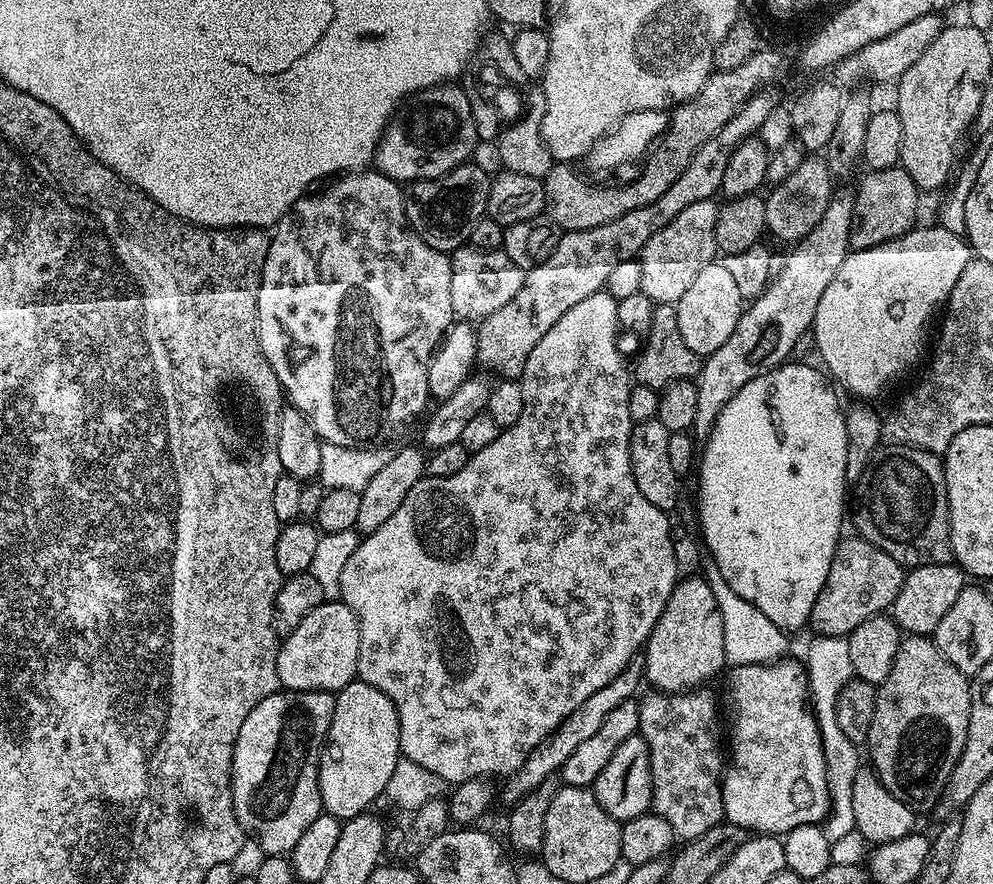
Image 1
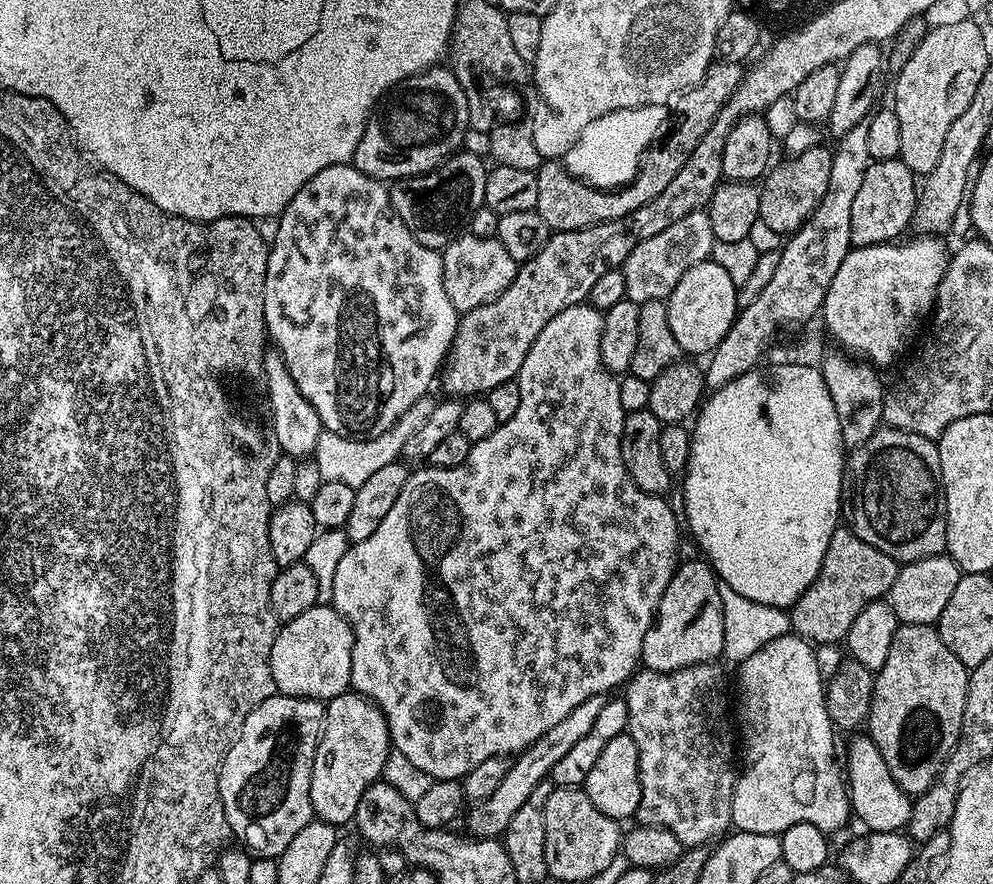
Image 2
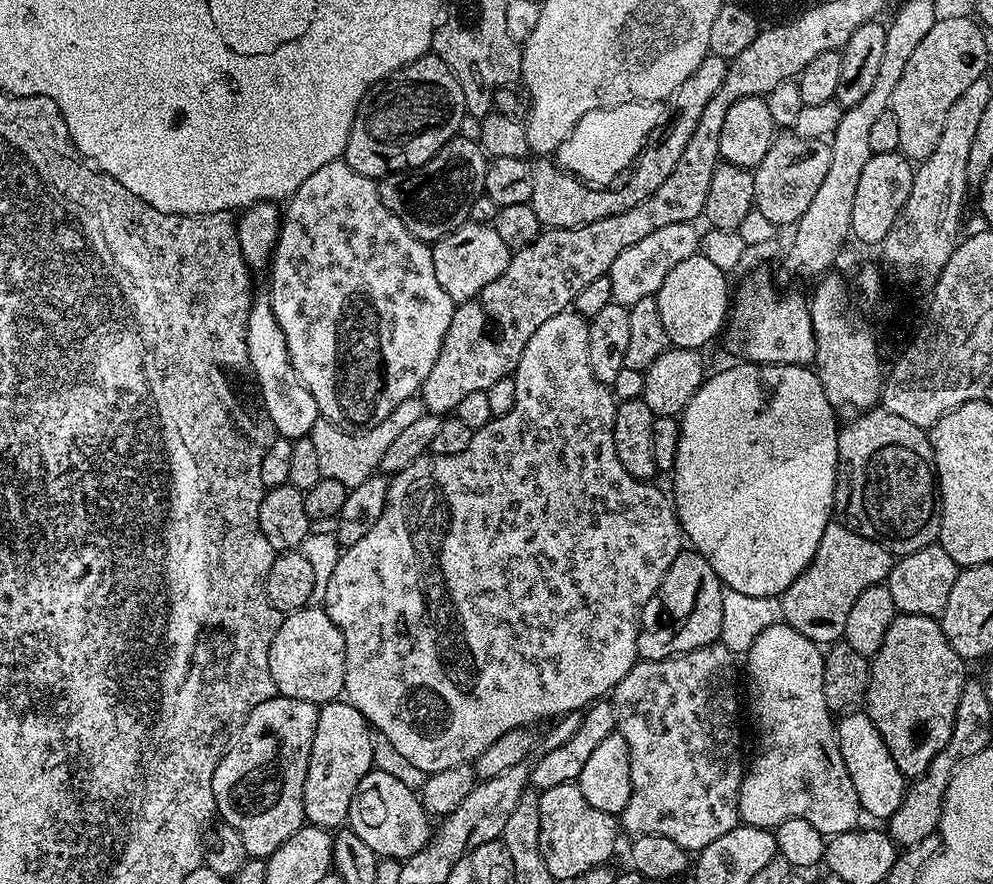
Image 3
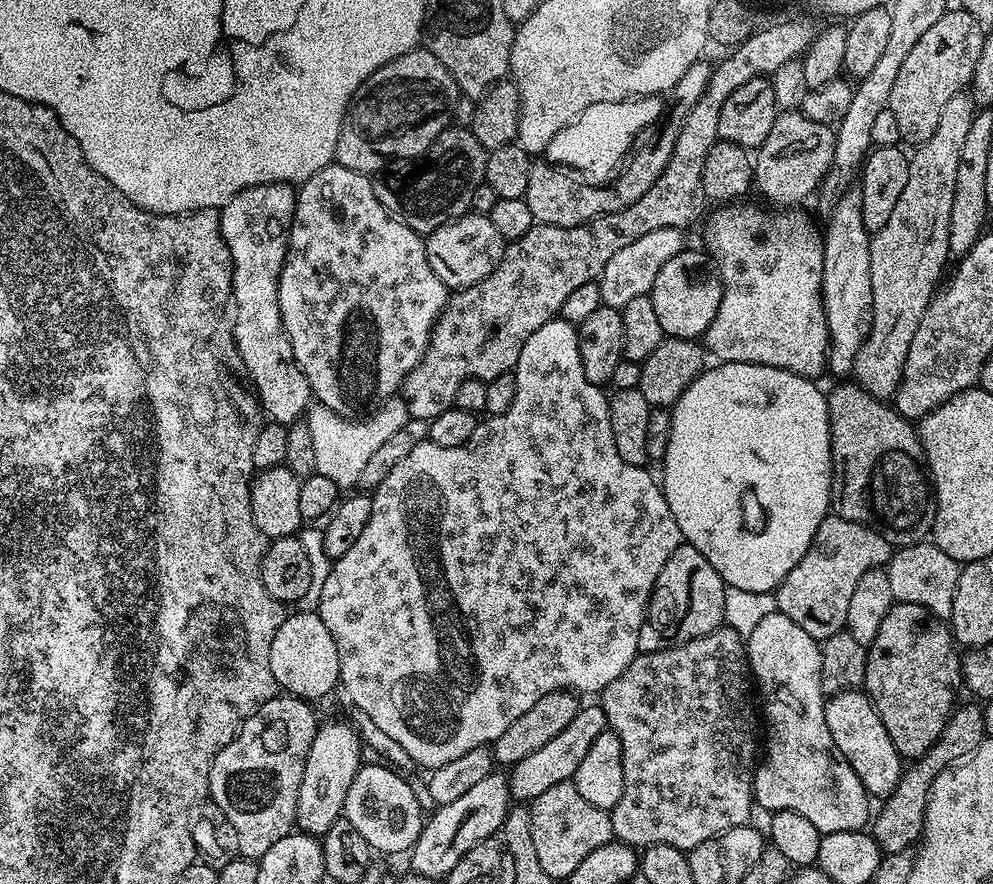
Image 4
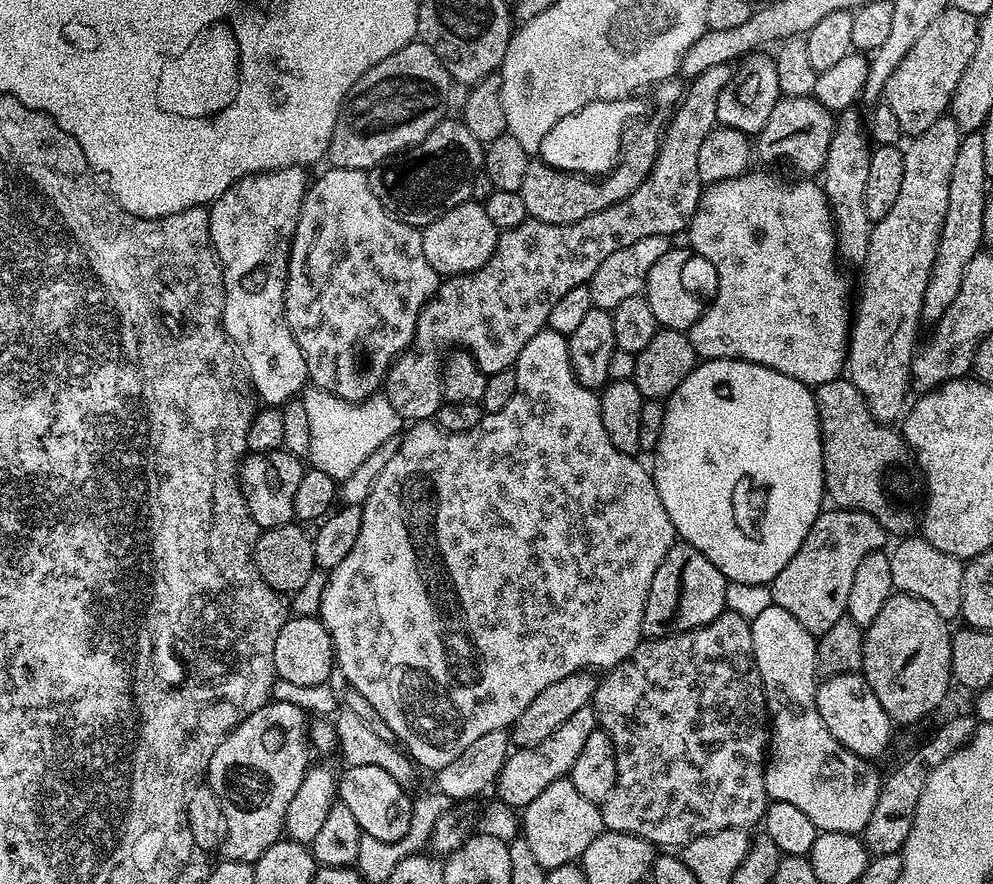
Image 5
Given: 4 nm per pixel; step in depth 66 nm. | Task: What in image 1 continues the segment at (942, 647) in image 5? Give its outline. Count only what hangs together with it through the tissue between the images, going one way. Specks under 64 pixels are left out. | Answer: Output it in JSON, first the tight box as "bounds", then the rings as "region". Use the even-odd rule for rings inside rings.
{"bounds":[866,636,972,806],"region":[[[908,636],[907,638],[901,639],[900,649],[894,658],[894,666],[890,666],[890,674],[876,689],[874,722],[870,722],[870,734],[868,735],[868,743],[866,745],[868,756],[872,759],[872,764],[870,764],[871,771],[875,772],[878,779],[882,782],[882,786],[886,786],[886,790],[890,790],[890,794],[894,794],[894,798],[898,798],[903,804],[910,804],[913,806],[928,803],[931,805],[933,802],[939,801],[940,795],[944,792],[946,782],[950,778],[950,774],[954,774],[954,766],[958,762],[958,758],[966,746],[968,727],[970,726],[971,705],[972,689],[970,687],[969,677],[965,676],[962,670],[958,670],[958,666],[954,666],[943,656],[943,654],[941,654],[935,639],[927,636]]]}

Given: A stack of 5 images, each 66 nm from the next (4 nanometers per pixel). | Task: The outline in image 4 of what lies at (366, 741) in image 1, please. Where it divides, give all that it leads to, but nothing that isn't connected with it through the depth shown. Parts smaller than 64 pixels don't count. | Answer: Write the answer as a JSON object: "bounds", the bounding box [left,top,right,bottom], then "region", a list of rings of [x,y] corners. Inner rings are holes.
{"bounds":[296,719,362,838],"region":[[[347,719],[332,720],[319,725],[310,754],[306,758],[306,770],[302,774],[302,786],[298,790],[296,828],[310,836],[322,838],[334,822],[341,819],[350,782],[362,765],[360,733]]]}

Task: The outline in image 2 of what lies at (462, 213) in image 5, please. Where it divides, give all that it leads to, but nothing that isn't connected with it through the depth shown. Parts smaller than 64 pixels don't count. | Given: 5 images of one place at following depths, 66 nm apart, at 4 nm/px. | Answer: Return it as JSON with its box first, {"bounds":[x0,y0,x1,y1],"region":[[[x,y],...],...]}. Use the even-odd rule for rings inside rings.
{"bounds":[442,234,518,314],"region":[[[461,234],[442,250],[442,274],[446,294],[454,302],[457,313],[463,314],[493,300],[510,282],[514,282],[518,261],[506,254],[506,246],[490,236]]]}

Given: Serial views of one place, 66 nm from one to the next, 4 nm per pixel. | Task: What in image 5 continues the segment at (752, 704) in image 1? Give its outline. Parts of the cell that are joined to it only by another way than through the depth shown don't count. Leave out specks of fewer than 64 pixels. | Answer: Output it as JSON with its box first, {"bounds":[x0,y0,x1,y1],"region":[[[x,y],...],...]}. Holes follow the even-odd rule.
{"bounds":[750,604,882,833],"region":[[[771,604],[766,610],[750,620],[752,625],[752,645],[754,646],[754,662],[758,666],[758,674],[764,687],[764,706],[768,710],[770,721],[770,739],[766,749],[764,765],[764,781],[769,801],[790,802],[790,806],[798,806],[810,822],[820,832],[863,833],[866,822],[870,822],[870,814],[874,810],[874,802],[878,802],[878,794],[882,787],[881,773],[848,772],[850,754],[826,730],[822,718],[816,709],[816,686],[818,669],[816,667],[816,641],[794,614],[782,610],[782,606]]]}

